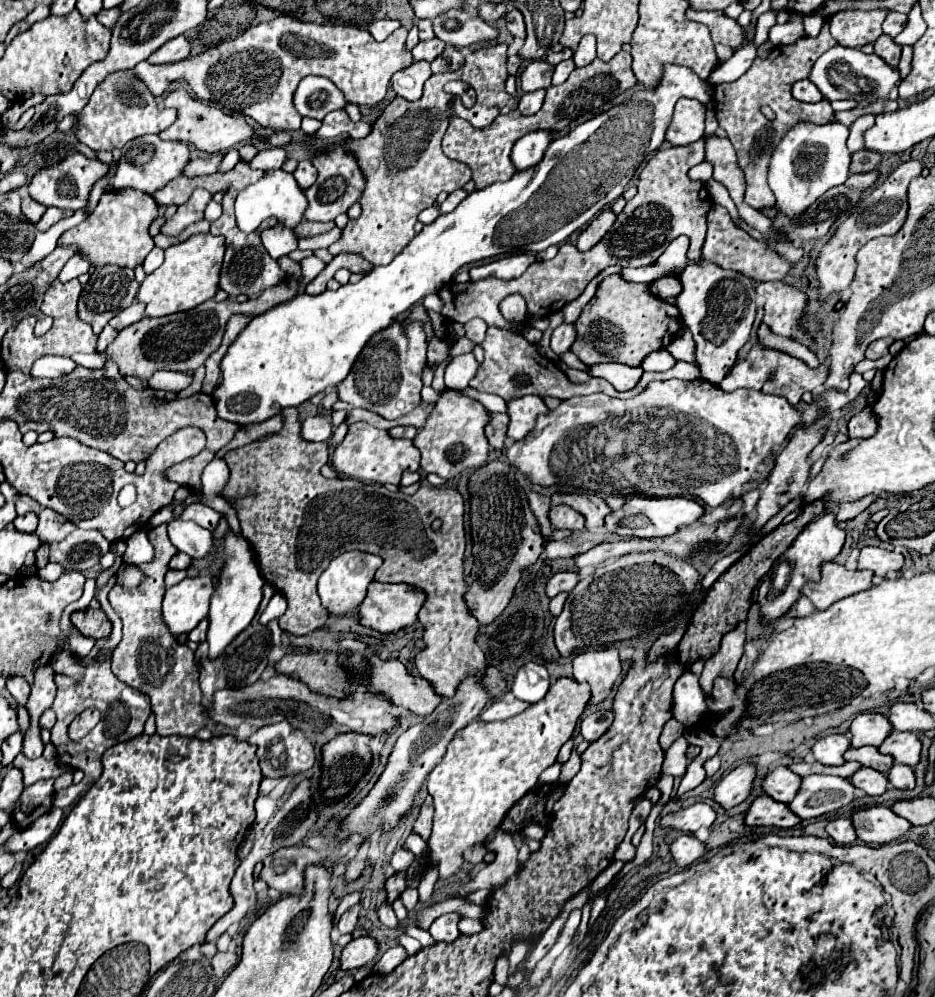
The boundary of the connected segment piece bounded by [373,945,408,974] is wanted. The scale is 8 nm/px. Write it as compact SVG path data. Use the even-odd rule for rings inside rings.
M396 945L385 952L382 958L373 967L373 972L390 974L407 956L408 954L405 952L405 949Z

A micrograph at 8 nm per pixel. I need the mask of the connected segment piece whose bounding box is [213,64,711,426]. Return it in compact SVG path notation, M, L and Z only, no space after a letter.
M665 64L661 80L653 88L635 90L627 102L581 122L565 136L553 140L547 146L541 162L533 168L515 172L505 182L497 182L483 190L471 192L453 212L439 216L429 226L423 226L423 230L391 264L375 266L357 284L345 284L335 292L325 290L319 296L299 294L289 302L283 302L269 312L251 318L251 322L241 330L219 364L221 380L213 390L217 416L245 426L277 416L287 406L301 406L311 396L345 380L359 352L375 332L387 328L399 314L407 312L429 292L439 292L439 288L447 284L461 266L505 254L539 254L547 246L565 242L575 230L591 222L597 212L601 212L607 204L625 192L627 182L635 174L637 166L645 160L647 152L659 150L665 140L665 130L669 126L675 102L685 96L707 106L711 102L707 88L709 82L701 80L691 68Z

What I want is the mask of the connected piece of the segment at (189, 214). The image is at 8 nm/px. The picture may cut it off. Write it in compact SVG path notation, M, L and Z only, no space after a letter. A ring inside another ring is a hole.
M203 188L193 190L193 194L189 196L189 200L183 206L179 206L179 210L171 218L167 218L163 222L161 232L175 236L185 226L189 226L191 222L199 222L203 218L203 210L205 210L205 206L207 206L209 200L211 200L211 194L207 190L203 190Z

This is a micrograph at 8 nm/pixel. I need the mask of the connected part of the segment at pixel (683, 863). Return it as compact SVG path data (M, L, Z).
M683 834L669 844L669 854L679 868L687 868L705 854L705 844L691 834Z

